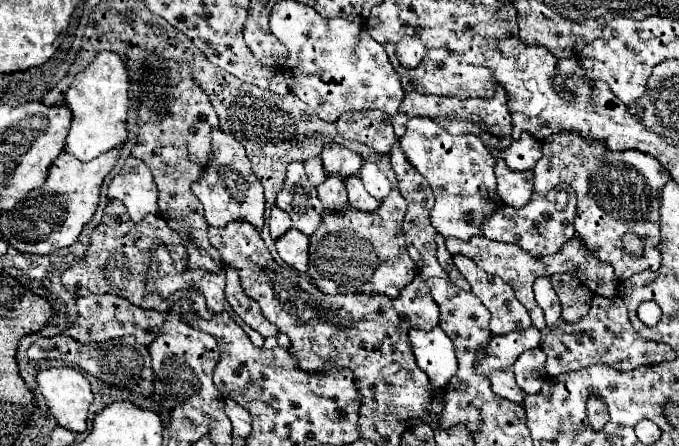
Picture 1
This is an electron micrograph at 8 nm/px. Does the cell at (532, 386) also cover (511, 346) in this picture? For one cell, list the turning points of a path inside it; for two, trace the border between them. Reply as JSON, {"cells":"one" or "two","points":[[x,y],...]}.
{"cells":"two","points":[[527,395],[516,384],[514,364],[516,363],[516,360],[526,350],[541,347]]}

